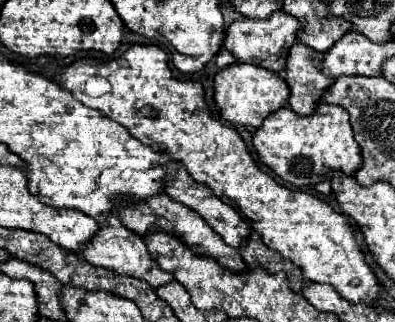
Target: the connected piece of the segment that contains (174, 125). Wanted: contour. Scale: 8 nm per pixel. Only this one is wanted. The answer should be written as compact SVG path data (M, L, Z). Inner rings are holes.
M133 44L119 58L107 62L79 58L61 68L55 74L55 80L73 92L79 102L101 110L111 120L117 120L143 144L173 154L195 182L209 186L217 198L233 204L251 222L253 230L261 234L263 242L271 250L279 250L283 258L297 264L307 280L331 284L351 302L365 300L377 304L379 284L363 260L349 220L337 214L319 196L279 186L267 172L261 172L237 130L211 118L203 98L203 86L195 80L173 78L167 54L159 46ZM89 76L107 78L111 92L101 98L87 96L83 84Z

